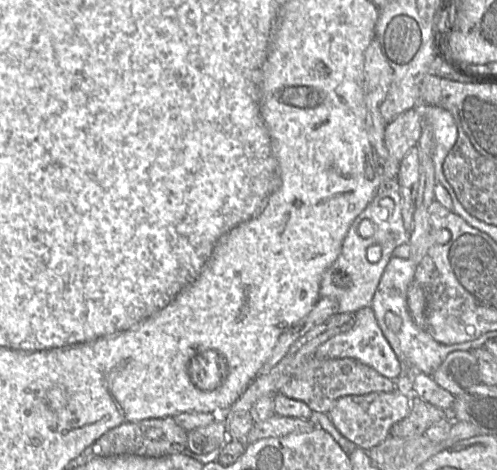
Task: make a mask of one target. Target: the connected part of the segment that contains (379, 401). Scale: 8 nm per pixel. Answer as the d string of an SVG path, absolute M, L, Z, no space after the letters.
M399 389L393 392L347 395L339 398L327 414L343 436L368 451L386 440L392 426L409 414L412 397L411 392Z

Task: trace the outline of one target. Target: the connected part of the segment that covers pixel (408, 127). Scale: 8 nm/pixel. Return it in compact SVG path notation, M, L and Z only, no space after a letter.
M418 106L405 111L387 124L385 145L388 156L381 166L380 188L397 184L400 164L409 150L417 146L421 133Z

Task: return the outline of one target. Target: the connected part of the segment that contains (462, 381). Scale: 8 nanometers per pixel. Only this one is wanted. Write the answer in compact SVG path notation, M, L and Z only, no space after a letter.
M454 351L447 355L433 377L456 397L480 383L478 360L470 351Z

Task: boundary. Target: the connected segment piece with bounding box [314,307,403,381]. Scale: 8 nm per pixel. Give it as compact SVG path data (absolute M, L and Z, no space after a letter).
M364 307L355 312L354 316L354 326L349 331L328 339L319 346L314 357L318 359L353 358L374 368L381 375L397 381L403 365L381 331L372 308Z

